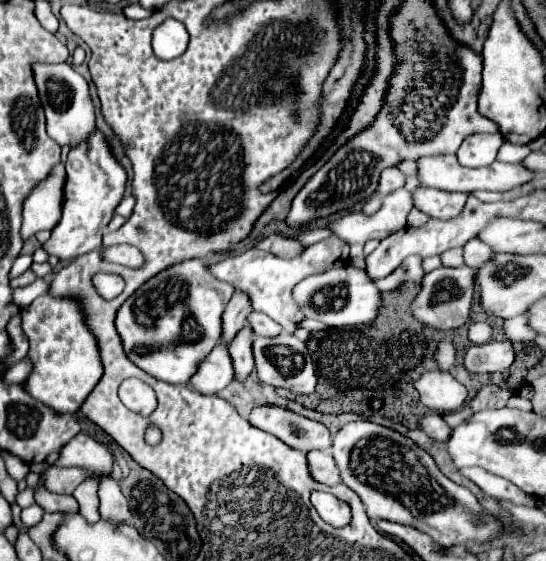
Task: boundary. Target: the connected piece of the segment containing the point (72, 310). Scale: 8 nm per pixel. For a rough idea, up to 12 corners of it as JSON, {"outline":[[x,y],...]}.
{"outline":[[80,300],[24,308],[28,394],[68,414],[102,378]]}

